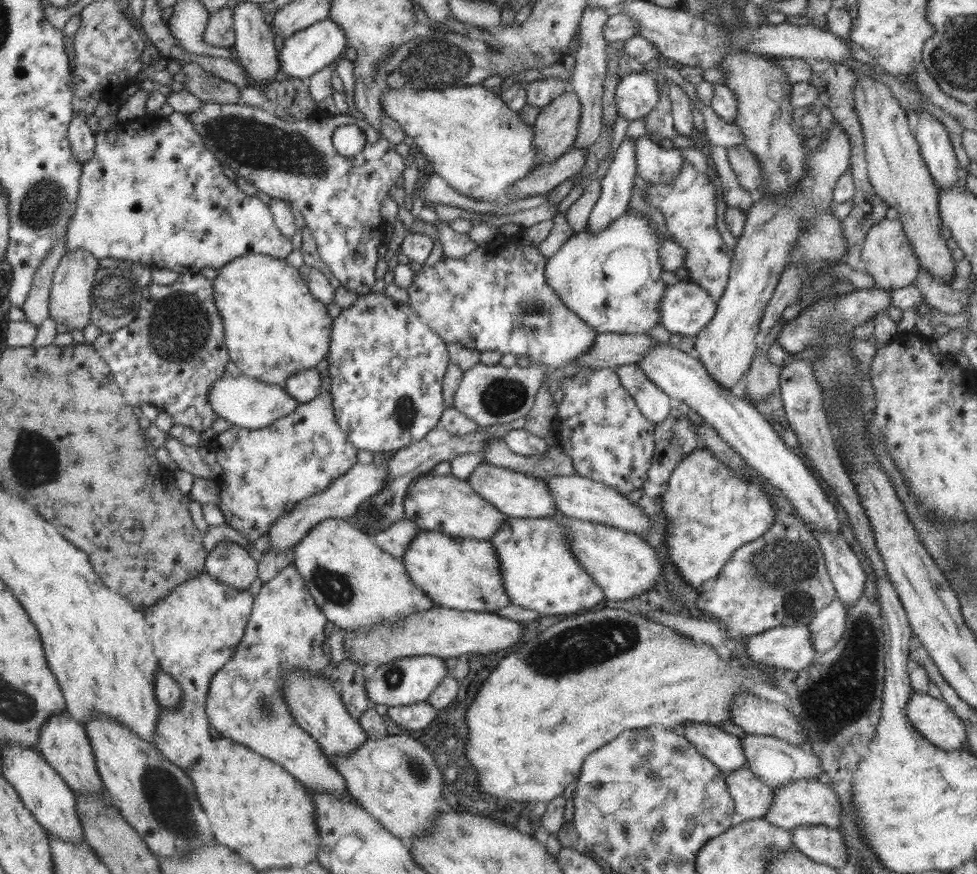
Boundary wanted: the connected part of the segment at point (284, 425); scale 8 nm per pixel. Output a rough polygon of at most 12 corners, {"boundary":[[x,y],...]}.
{"boundary":[[324,390],[209,441],[251,544],[358,462]]}

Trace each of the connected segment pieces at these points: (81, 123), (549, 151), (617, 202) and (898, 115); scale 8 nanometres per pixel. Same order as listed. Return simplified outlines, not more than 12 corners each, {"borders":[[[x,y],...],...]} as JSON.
{"borders":[[[74,111],[67,128],[70,152],[80,166],[94,158],[95,133]],[[562,94],[541,108],[533,124],[538,163],[574,145],[578,95]],[[635,139],[621,142],[587,220],[602,232],[628,211]],[[860,78],[854,110],[874,192],[920,264],[949,284],[939,187],[907,113]]]}

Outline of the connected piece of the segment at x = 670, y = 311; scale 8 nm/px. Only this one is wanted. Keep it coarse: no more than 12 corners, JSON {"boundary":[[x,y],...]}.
{"boundary":[[698,283],[668,285],[659,304],[671,334],[696,336],[717,302]]}

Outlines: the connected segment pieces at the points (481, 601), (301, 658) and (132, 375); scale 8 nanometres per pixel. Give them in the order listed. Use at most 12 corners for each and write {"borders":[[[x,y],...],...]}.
{"borders":[[[424,529],[402,562],[436,606],[511,603],[489,540]],[[294,564],[262,583],[210,681],[220,736],[317,793],[350,795],[283,678],[336,686],[326,615]],[[212,281],[148,283],[92,345],[131,407],[197,433],[229,354]]]}

